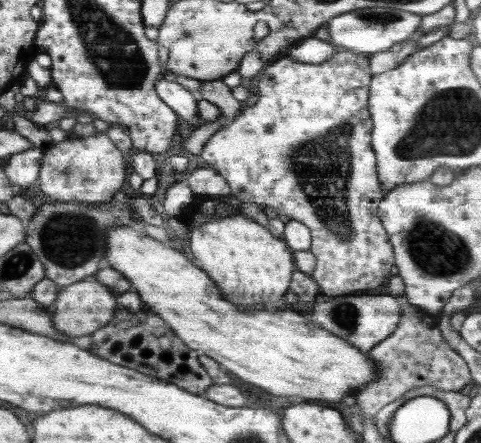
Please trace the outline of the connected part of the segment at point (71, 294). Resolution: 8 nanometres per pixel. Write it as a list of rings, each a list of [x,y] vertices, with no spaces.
[[[94,278],[79,280],[74,284],[60,289],[57,299],[52,308],[52,325],[66,333],[68,337],[80,337],[91,335],[94,331],[102,328],[111,322],[115,316],[115,311],[119,309],[118,296],[112,292],[108,285]]]

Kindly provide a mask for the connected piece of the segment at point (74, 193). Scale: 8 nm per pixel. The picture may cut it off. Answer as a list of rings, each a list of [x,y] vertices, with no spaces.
[[[96,131],[88,138],[73,136],[63,142],[52,143],[43,148],[38,175],[40,190],[46,196],[54,196],[62,202],[110,201],[126,180],[126,162],[122,154],[105,132]]]

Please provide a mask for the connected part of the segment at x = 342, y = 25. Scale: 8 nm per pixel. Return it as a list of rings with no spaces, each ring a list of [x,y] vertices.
[[[394,6],[360,8],[358,12],[348,11],[332,17],[325,27],[330,34],[326,40],[341,50],[356,50],[356,53],[364,52],[366,55],[376,54],[382,50],[388,50],[396,42],[404,42],[416,37],[419,33],[416,32],[416,28],[421,26],[421,20],[421,15],[406,12]]]

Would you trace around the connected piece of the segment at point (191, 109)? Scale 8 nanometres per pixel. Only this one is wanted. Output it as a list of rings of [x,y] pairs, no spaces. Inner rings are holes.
[[[164,78],[156,80],[155,89],[164,104],[172,108],[179,118],[193,126],[196,125],[198,119],[198,97],[196,93],[186,90],[176,81],[173,82]]]

